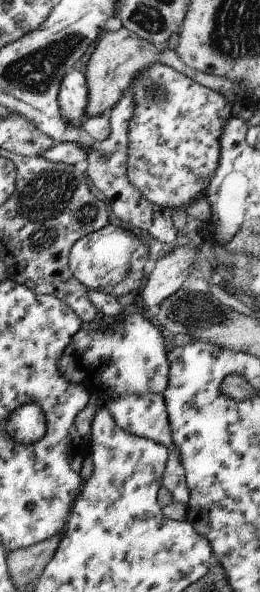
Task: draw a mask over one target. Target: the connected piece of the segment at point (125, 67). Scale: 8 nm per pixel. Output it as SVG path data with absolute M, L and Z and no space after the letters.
M122 27L118 31L105 31L97 42L98 45L96 45L96 49L94 49L94 53L92 53L90 61L88 61L85 74L88 87L88 105L86 105L86 113L84 113L85 119L104 115L104 111L113 109L121 102L122 97L125 96L125 93L137 78L137 75L144 68L152 66L155 62L161 62L162 64L173 67L175 70L178 70L178 73L182 73L186 77L197 81L198 85L208 87L208 89L224 95L230 101L243 101L244 89L238 83L191 69L182 62L182 59L178 57L174 50L162 51L159 45L152 45L150 41L140 39L136 33L128 31L126 27Z

